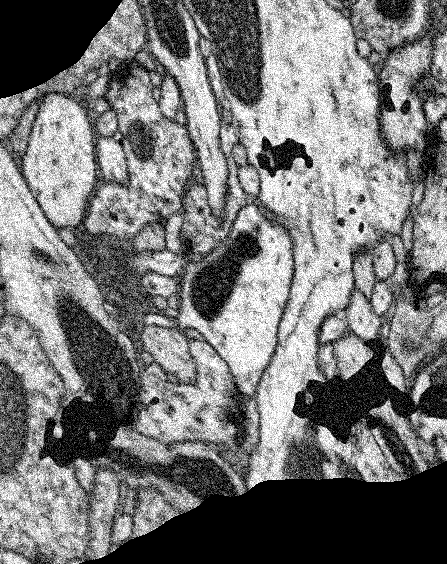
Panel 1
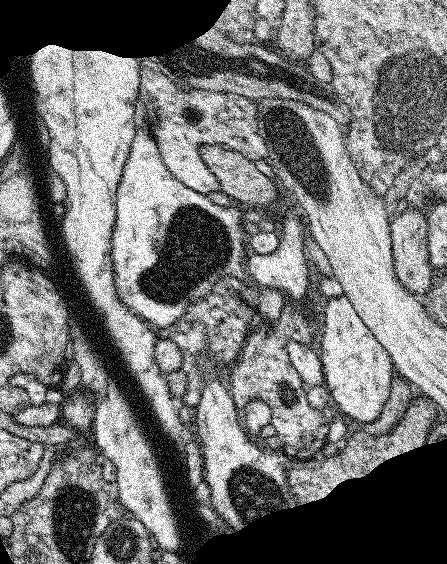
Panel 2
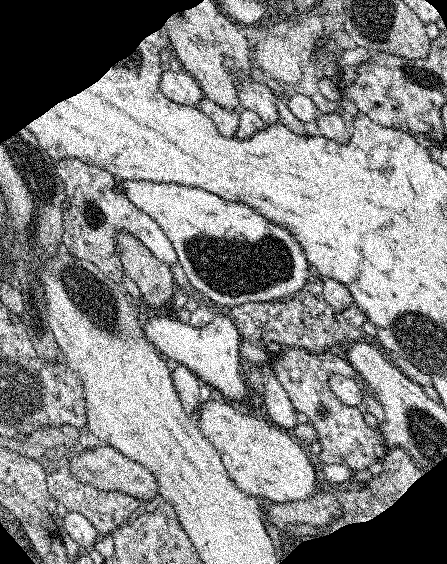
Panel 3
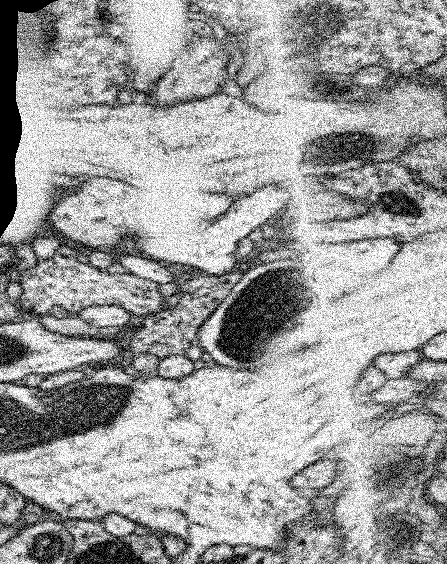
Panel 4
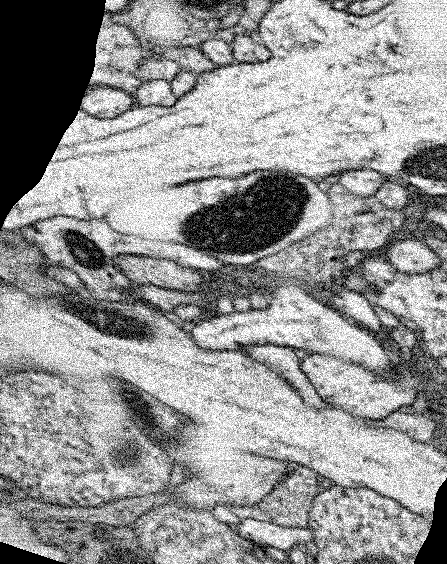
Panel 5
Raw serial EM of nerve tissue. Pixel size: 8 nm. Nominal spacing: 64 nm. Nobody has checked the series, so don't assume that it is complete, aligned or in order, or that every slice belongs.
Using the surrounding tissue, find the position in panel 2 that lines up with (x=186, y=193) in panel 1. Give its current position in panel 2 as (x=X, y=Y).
(x=238, y=340)

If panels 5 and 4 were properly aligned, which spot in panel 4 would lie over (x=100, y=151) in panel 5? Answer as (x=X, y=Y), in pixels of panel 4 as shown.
(x=432, y=303)

